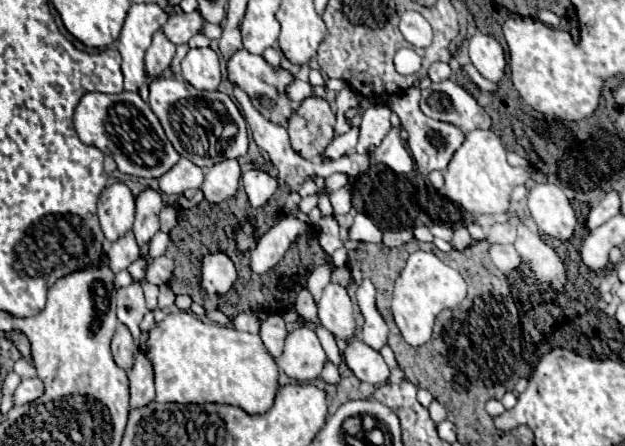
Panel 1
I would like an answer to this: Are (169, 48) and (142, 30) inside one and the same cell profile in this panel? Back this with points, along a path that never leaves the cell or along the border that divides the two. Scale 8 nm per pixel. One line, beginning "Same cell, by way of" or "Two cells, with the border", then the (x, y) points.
Two cells, with the border (149, 79), (145, 69), (144, 58), (147, 49), (151, 46), (153, 35), (157, 31), (161, 30)

